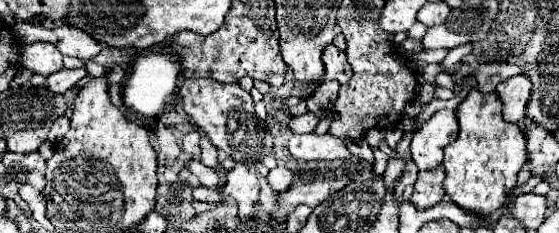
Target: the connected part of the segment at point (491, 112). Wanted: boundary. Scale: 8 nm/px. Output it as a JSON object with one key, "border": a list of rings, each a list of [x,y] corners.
{"border":[[[471,89],[457,109],[457,119],[459,137],[445,151],[443,167],[447,177],[443,187],[457,207],[477,217],[489,217],[505,205],[507,195],[517,185],[517,173],[527,161],[525,135],[519,125],[503,123],[501,103],[495,93],[483,95],[477,89]]]}

